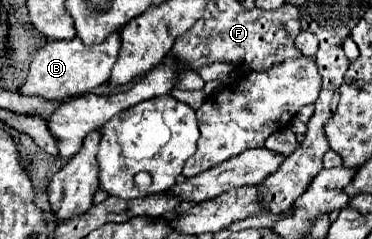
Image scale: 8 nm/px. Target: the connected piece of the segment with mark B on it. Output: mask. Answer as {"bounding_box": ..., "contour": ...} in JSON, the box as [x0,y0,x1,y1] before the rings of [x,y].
{"bounding_box":[19,31,121,99],"contour":[[[113,31],[113,35],[105,39],[105,43],[97,43],[97,45],[85,45],[77,37],[69,41],[51,41],[45,47],[41,47],[33,57],[27,83],[19,89],[19,93],[39,95],[43,99],[63,99],[71,95],[89,93],[109,81],[111,69],[119,55],[119,45],[121,45],[119,31]]]}

